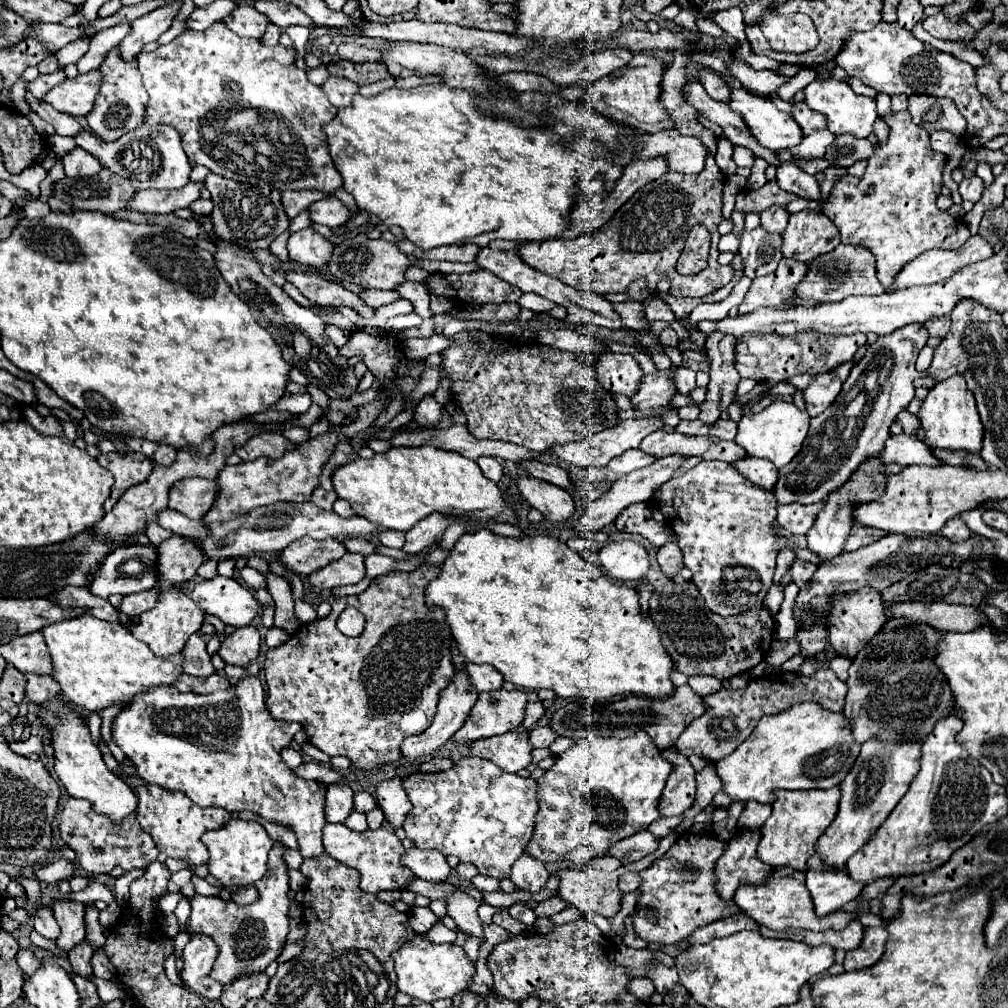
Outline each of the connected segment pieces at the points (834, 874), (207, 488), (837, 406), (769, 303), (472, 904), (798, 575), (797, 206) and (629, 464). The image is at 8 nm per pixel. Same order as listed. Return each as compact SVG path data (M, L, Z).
M816 853L808 859L806 887L812 895L818 917L842 909L846 903L860 897L864 885L856 885L856 881L852 881L846 873L846 869L834 869L830 865L824 865L820 855Z
M200 477L184 479L170 489L168 507L184 513L190 519L200 519L214 505L216 493L218 493L216 481L200 479Z
M912 323L890 335L878 337L876 343L868 345L866 355L852 367L836 401L810 421L808 437L804 439L800 453L792 463L780 469L780 479L774 487L778 503L810 505L824 501L834 489L850 479L860 463L884 449L884 441L890 437L890 425L896 415L914 399L912 381L920 377L914 365L926 341L928 331L924 325Z
M782 259L778 269L770 275L756 277L744 303L740 305L740 315L752 313L758 307L786 309L796 299L796 285L806 277L808 265L792 259Z
M454 893L448 899L448 915L454 917L456 925L470 935L476 935L480 939L484 939L484 931L482 931L482 923L478 919L478 901L474 901L472 897L464 895L464 893Z
M796 559L796 561L792 563L792 567L790 567L790 575L792 575L794 583L796 583L800 589L804 589L804 585L808 585L808 581L812 581L812 573L814 573L814 571L816 571L816 565L806 563L806 561L802 561L802 559Z
M797 198L788 205L787 211L790 214L802 211L803 209L806 208L822 211L823 204L824 204L823 202L810 201L802 198Z
M630 449L630 451L622 453L620 457L612 459L612 461L608 463L608 469L614 471L614 473L618 473L618 475L626 475L628 471L646 467L646 465L650 465L650 463L654 463L654 461L656 461L656 457L652 457L652 455L648 455L648 453L640 451L640 449Z

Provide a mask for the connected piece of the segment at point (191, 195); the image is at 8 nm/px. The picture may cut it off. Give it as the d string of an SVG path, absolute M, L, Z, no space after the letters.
M188 183L184 185L184 189L176 189L176 191L158 191L158 189L150 189L150 191L138 191L136 197L130 201L130 209L136 209L140 213L172 213L176 209L184 209L190 207L198 197L200 191L204 189L204 183Z

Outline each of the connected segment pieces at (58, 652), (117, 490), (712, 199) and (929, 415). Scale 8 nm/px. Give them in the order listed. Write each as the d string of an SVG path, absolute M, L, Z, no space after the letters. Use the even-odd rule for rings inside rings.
M80 615L70 621L60 621L42 629L50 647L54 671L52 677L60 683L62 693L82 709L104 711L112 705L128 707L138 693L160 685L174 685L184 673L184 653L172 657L156 657L150 647L132 637L128 627L100 621L92 615Z
M132 451L126 455L104 453L102 457L98 457L98 463L114 475L114 485L110 495L112 499L120 499L126 489L144 483L154 469L154 463L146 455Z
M708 156L706 167L700 175L684 175L676 171L668 171L658 181L642 187L624 207L616 211L612 217L612 225L604 225L590 235L576 239L552 239L552 241L536 241L524 243L518 247L518 255L532 269L552 275L562 283L594 291L600 295L606 293L624 293L626 287L646 277L654 287L662 279L670 279L672 295L676 297L704 297L710 295L724 285L728 285L734 277L734 269L730 265L720 265L716 259L718 251L718 225L722 221L722 189L724 189L724 173L716 165L714 156ZM696 223L704 223L704 227L712 235L712 251L708 269L704 269L696 277L682 277L676 271L676 261L684 247L684 237L690 227Z
M952 375L946 381L936 383L922 407L920 407L920 415L918 415L922 427L926 429L926 439L924 443L930 447L944 447L944 449L966 449L970 453L978 453L982 447L982 437L984 437L984 429L976 411L976 403L974 403L974 395L972 391L966 387L964 375Z

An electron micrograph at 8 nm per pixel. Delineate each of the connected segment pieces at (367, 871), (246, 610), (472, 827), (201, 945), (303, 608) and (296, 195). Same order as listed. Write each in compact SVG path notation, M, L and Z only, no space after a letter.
M384 819L384 823L380 825L380 829L372 831L366 829L364 833L356 833L352 829L348 829L344 823L328 823L324 827L324 849L330 857L338 859L340 863L354 867L360 873L360 889L366 893L380 893L380 891L402 891L404 887L408 887L416 875L412 873L412 869L408 869L402 863L402 855L404 855L404 847L402 841L398 839L398 835L394 833L394 827Z
M220 575L196 583L190 597L204 613L218 617L232 627L250 625L260 611L260 603L250 589Z
M462 757L454 761L454 767L448 771L414 773L404 779L404 789L414 805L404 821L406 837L412 839L420 849L436 849L444 857L456 855L460 861L476 865L480 875L496 879L508 877L514 861L520 857L520 853L524 853L528 841L534 835L538 813L536 781L502 771L488 759Z
M194 933L190 937L190 943L184 947L184 969L182 969L182 979L184 983L202 997L208 999L218 999L222 993L222 985L210 977L212 965L218 957L218 947L212 941L212 937L204 933Z
M298 601L298 603L296 603L296 617L298 617L302 623L310 623L310 621L316 619L316 611L314 611L314 607L312 607L310 603Z
M284 191L282 205L286 209L286 215L290 219L294 219L300 211L308 209L308 205L320 201L322 197L324 197L324 193L318 193L318 191Z

